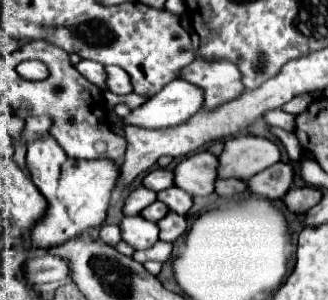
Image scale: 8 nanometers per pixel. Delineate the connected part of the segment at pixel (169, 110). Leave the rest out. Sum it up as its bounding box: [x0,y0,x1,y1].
[123,80,203,128]

